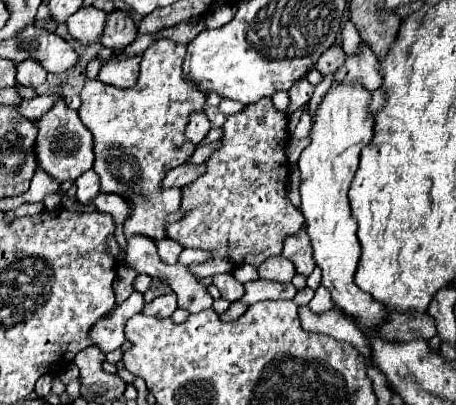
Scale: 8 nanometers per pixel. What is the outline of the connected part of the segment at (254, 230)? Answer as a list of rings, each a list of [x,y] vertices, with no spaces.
[[[260,99],[258,103],[248,105],[246,111],[238,115],[228,115],[224,123],[222,147],[216,149],[210,159],[206,159],[206,175],[182,187],[182,207],[188,213],[182,221],[168,225],[170,239],[182,243],[182,247],[208,249],[214,257],[230,259],[236,267],[242,267],[246,263],[258,267],[268,257],[280,255],[284,237],[298,233],[304,225],[302,213],[290,203],[286,195],[290,169],[284,145],[288,137],[288,117],[276,111],[270,99]]]

